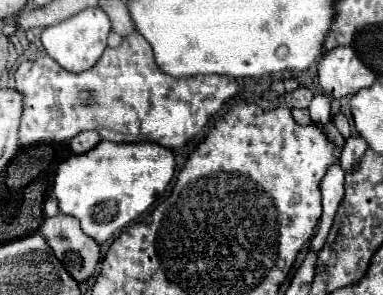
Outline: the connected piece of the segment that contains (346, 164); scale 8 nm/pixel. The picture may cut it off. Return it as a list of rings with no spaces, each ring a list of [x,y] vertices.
[[[349,136],[347,144],[345,144],[343,152],[341,152],[341,168],[345,172],[349,172],[365,150],[367,150],[367,146],[365,146],[365,140],[361,136]]]

